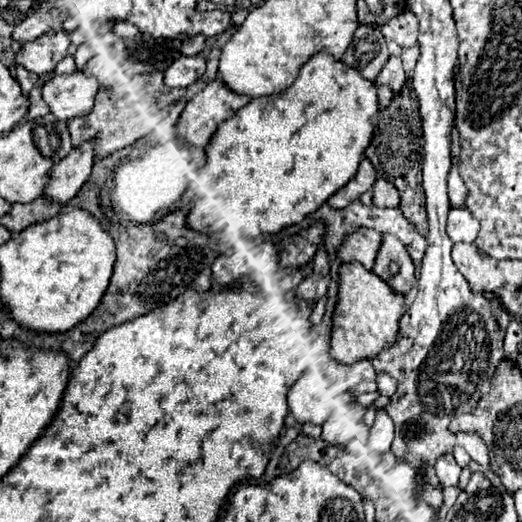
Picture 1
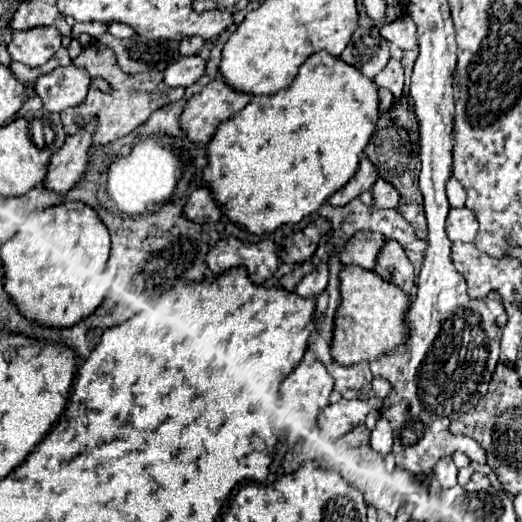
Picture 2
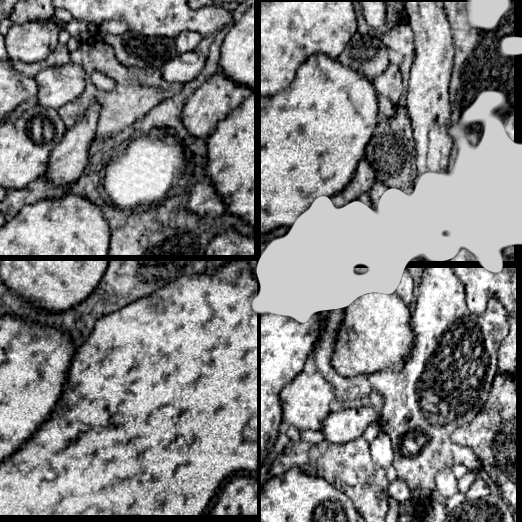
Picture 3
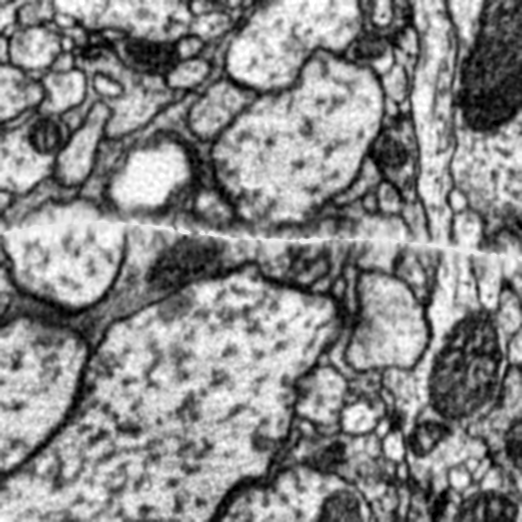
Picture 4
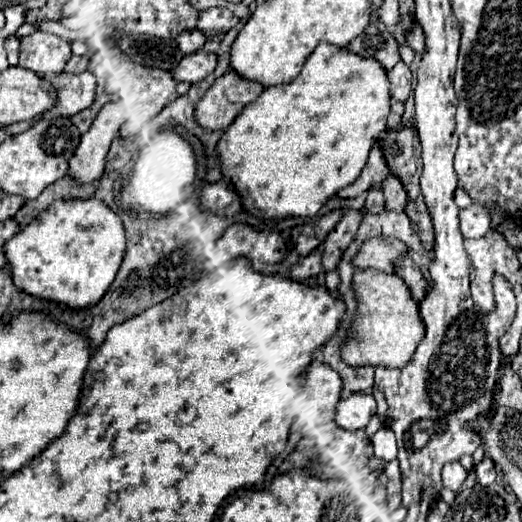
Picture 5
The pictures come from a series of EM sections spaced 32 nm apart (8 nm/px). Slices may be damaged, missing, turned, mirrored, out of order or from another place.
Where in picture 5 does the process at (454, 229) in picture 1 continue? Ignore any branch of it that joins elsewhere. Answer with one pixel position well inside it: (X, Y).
(475, 224)

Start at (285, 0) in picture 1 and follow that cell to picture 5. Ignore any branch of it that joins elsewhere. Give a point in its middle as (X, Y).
(275, 43)

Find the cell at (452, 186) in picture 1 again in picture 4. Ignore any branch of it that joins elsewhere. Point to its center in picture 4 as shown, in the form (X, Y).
(460, 203)

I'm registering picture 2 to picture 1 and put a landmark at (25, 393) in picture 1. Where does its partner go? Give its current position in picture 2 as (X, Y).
(27, 392)

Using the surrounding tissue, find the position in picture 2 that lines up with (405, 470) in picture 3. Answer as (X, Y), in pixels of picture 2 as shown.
(406, 460)

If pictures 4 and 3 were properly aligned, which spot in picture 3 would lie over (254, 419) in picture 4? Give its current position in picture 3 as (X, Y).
(245, 412)

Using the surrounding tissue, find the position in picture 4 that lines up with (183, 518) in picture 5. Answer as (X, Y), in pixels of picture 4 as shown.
(185, 514)

